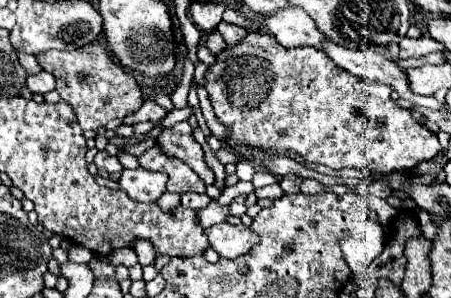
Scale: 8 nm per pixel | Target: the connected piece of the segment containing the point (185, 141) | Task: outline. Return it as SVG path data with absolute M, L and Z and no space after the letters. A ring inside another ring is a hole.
M187 121L175 123L173 127L165 129L157 137L157 147L161 145L161 151L165 155L181 159L185 165L189 165L207 185L213 185L213 171L203 161L203 149L193 139L193 129Z

